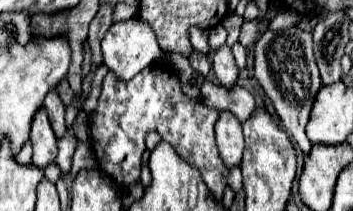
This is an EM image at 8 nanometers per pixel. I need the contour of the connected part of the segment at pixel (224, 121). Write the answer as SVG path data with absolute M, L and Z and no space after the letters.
M221 111L221 117L215 123L215 133L219 157L223 159L223 163L229 169L239 165L243 157L243 131L237 117L233 117L233 113L229 111Z

